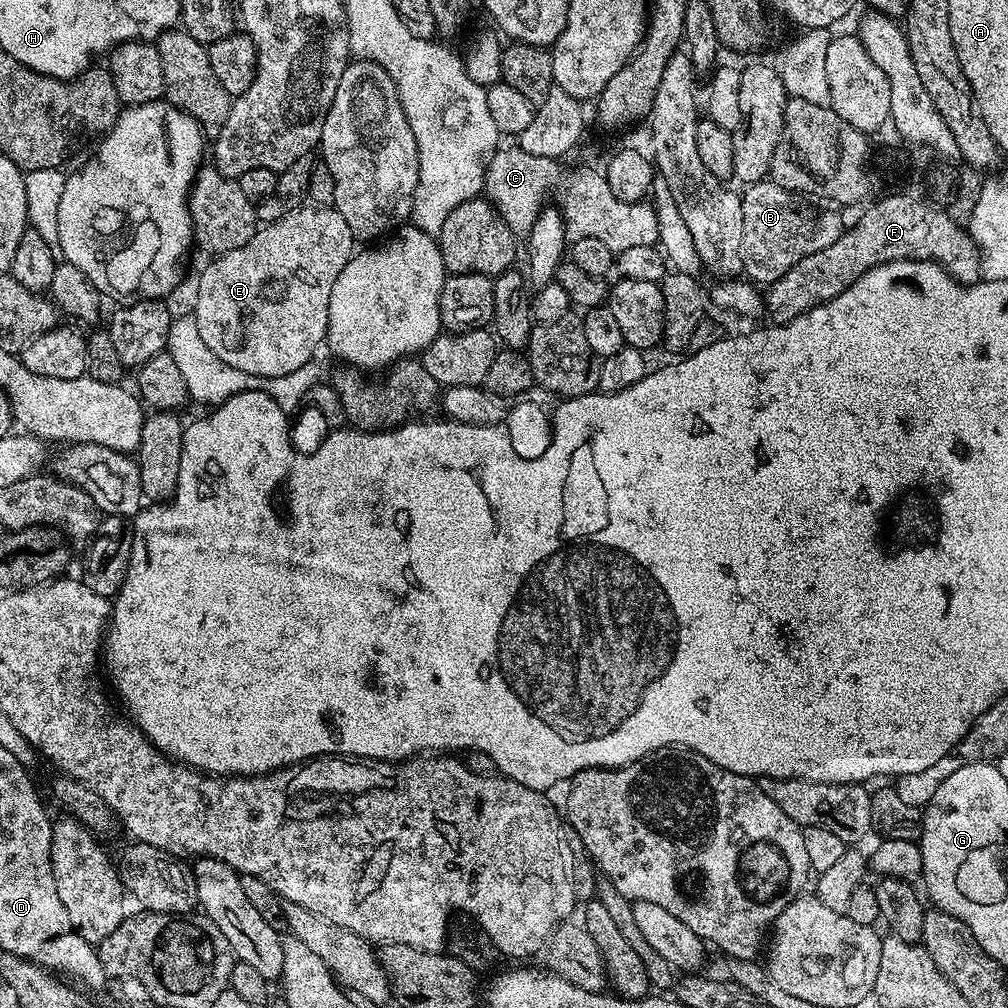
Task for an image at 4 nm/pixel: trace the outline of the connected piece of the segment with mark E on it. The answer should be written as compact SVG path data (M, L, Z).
M305 206L278 222L257 227L254 238L238 250L215 257L204 268L196 288L198 334L217 360L248 374L274 378L290 374L317 355L326 340L330 290L342 274L342 266L354 254L354 237L342 214L332 206Z

